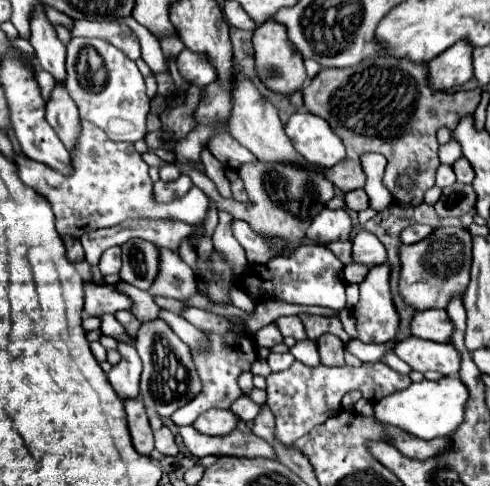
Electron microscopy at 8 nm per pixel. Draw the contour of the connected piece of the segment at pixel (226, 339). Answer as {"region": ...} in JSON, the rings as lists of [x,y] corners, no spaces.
{"region":[[[232,319],[242,331],[240,333],[228,333],[228,335],[208,335],[212,347],[208,353],[196,353],[192,351],[194,355],[194,361],[196,361],[196,369],[200,369],[200,379],[204,381],[204,389],[200,393],[200,397],[194,397],[188,405],[184,405],[184,409],[178,409],[174,415],[172,415],[172,421],[180,427],[180,425],[192,425],[196,421],[198,415],[202,415],[204,411],[216,407],[216,409],[228,409],[232,405],[234,399],[238,399],[242,395],[236,379],[240,373],[248,371],[250,365],[254,363],[256,359],[256,349],[254,349],[254,341],[252,341],[252,335],[244,329],[244,325],[238,321],[238,319]]]}

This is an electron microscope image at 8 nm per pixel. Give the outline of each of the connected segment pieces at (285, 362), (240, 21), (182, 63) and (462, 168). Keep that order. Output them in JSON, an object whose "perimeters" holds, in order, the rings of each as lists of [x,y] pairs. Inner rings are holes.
{"perimeters":[[[[270,353],[266,361],[272,367],[272,371],[284,371],[294,363],[294,357],[290,353],[282,353],[282,355],[280,353]]],[[[228,1],[226,3],[224,17],[226,17],[226,21],[230,25],[234,25],[238,29],[246,29],[246,31],[254,31],[256,29],[256,21],[252,17],[248,17],[248,13],[236,1]]],[[[184,49],[184,51],[176,57],[176,65],[178,65],[180,75],[182,75],[190,85],[204,87],[204,85],[216,81],[216,71],[212,69],[212,65],[210,65],[204,57],[200,57],[200,55],[196,55],[196,53],[188,51],[188,49]]],[[[460,157],[452,167],[454,167],[456,179],[460,183],[470,183],[474,179],[474,169],[472,169],[472,165],[470,165],[470,161],[466,157]]]]}

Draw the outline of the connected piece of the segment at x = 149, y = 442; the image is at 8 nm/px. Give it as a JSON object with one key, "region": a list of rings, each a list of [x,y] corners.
{"region":[[[124,399],[128,429],[132,435],[132,443],[138,453],[150,455],[154,451],[154,433],[146,415],[146,407],[140,399]]]}

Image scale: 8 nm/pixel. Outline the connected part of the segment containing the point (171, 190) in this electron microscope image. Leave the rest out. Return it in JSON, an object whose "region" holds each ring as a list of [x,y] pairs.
{"region":[[[180,175],[180,179],[172,181],[172,183],[164,183],[164,181],[156,181],[154,183],[154,199],[158,203],[170,203],[178,197],[184,197],[184,193],[192,189],[192,181],[186,175]]]}

